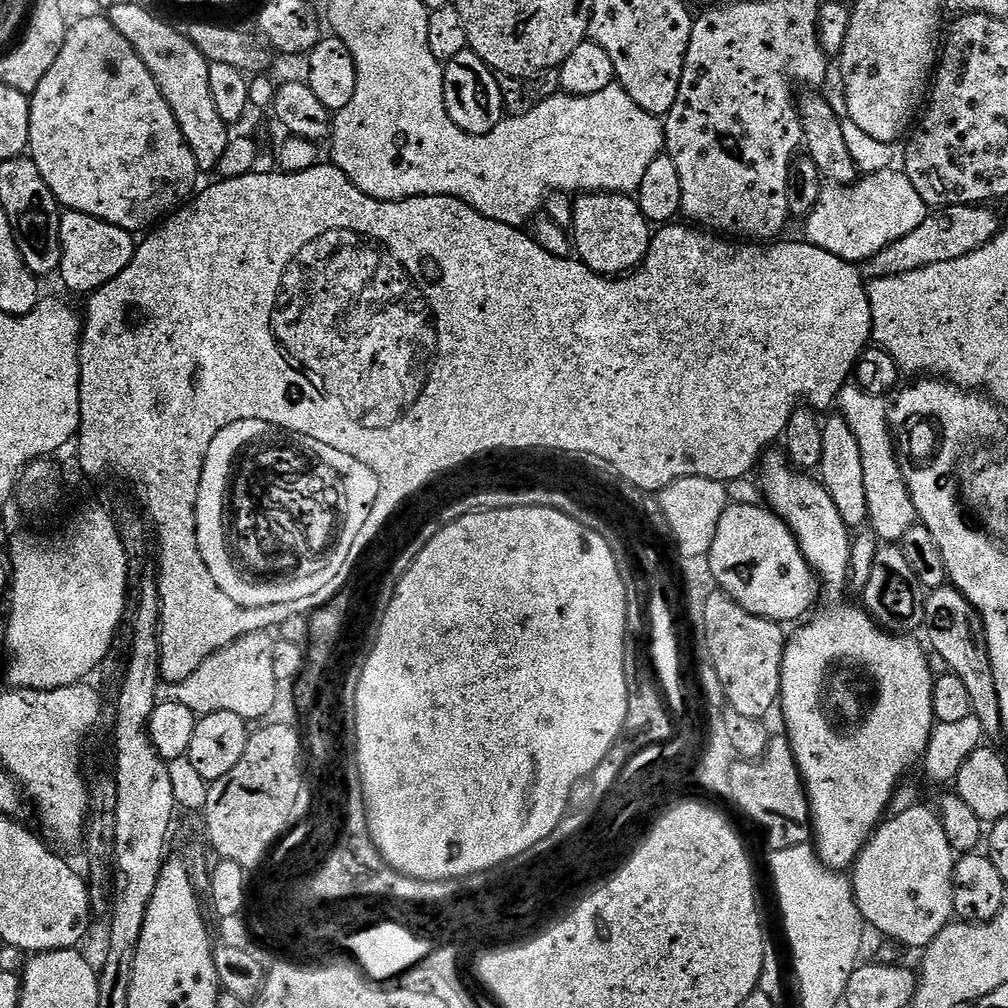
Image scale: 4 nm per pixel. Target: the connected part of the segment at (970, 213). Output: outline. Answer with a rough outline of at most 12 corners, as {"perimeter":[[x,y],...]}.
{"perimeter":[[995,207],[935,209],[867,261],[869,277],[954,262],[1000,233]]}

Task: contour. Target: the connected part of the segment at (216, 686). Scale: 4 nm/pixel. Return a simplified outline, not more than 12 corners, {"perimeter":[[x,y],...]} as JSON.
{"perimeter":[[245,634],[157,703],[249,722],[280,698],[276,640]]}

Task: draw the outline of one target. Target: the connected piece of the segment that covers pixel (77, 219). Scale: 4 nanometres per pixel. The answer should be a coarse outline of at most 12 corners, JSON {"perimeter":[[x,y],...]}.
{"perimeter":[[61,211],[58,277],[104,287],[136,253],[133,233]]}

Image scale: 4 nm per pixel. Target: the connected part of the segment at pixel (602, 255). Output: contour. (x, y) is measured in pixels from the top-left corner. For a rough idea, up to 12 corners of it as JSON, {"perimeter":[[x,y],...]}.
{"perimeter":[[575,197],[570,236],[596,273],[639,267],[652,225],[635,197]]}

